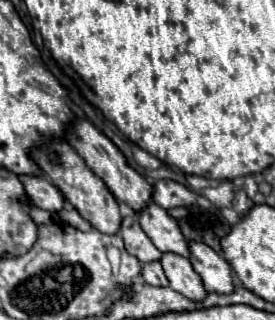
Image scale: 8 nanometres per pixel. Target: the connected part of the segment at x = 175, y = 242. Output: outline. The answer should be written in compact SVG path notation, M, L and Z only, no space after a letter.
M150 203L144 211L138 213L140 225L144 233L152 239L152 243L162 253L176 253L182 257L190 257L190 241L184 239L176 219L172 219L166 209Z

